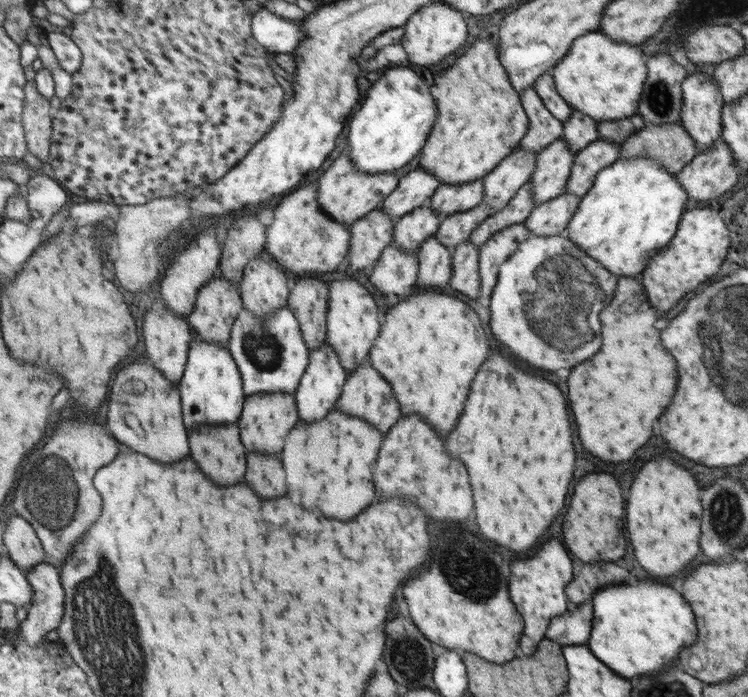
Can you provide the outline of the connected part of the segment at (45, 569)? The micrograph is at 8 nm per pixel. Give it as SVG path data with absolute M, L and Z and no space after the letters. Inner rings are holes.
M50 562L37 564L27 577L35 595L28 618L20 626L20 633L30 641L30 646L36 646L48 632L58 631L63 623L67 612L67 589L60 568Z

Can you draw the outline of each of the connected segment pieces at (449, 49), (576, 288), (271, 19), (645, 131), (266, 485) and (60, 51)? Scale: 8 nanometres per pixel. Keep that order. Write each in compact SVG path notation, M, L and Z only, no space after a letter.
M432 3L420 11L416 11L404 25L405 33L401 44L408 54L408 61L414 67L436 66L446 58L446 54L454 54L460 46L464 46L468 38L468 28L459 10L442 3Z
M566 229L550 236L530 236L517 244L516 252L500 267L489 304L492 332L512 356L534 366L534 370L554 372L560 368L574 368L600 352L604 336L596 324L600 324L600 312L612 302L618 282L615 273L567 237Z
M266 8L254 14L255 37L274 54L292 53L305 37L301 21L284 20Z
M680 122L661 125L644 125L634 131L623 143L620 157L648 157L654 159L668 169L673 175L679 173L698 153L698 145L691 133Z
M248 453L250 454L248 482L256 488L256 492L266 498L284 496L286 482L284 482L284 470L282 470L280 460L274 454Z
M49 29L47 36L62 66L68 72L76 74L85 64L82 47L74 40L74 37L69 37L68 34L61 32L61 29Z

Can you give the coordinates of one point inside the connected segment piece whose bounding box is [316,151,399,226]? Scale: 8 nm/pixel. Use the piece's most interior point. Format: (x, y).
(346, 193)

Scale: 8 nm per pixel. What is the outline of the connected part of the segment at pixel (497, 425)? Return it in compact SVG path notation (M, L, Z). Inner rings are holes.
M492 352L478 370L464 412L458 420L452 436L448 436L448 452L460 458L468 472L474 490L476 522L486 540L492 540L514 552L528 552L558 516L566 504L570 480L574 476L574 442L568 420L568 404L564 394L550 380L520 368L512 358Z

